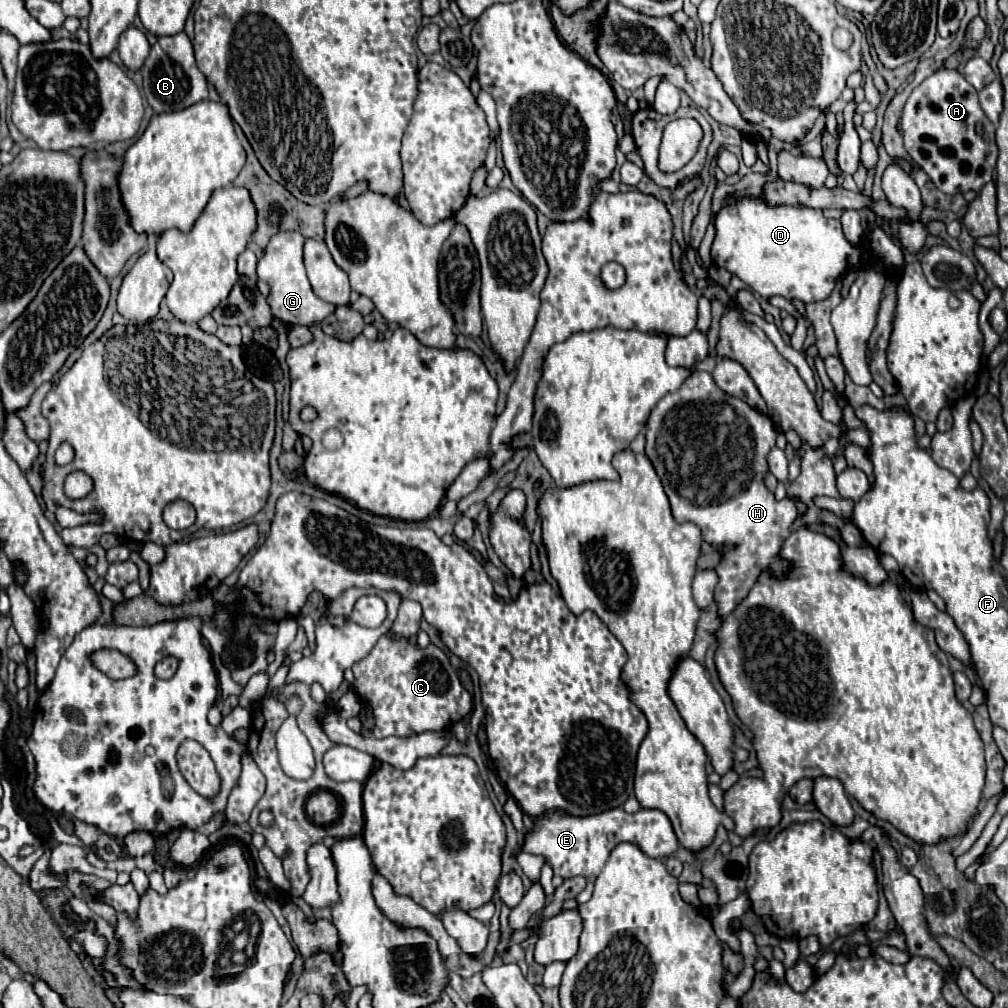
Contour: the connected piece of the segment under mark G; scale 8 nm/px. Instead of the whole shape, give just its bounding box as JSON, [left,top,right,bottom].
[257,232,335,326]

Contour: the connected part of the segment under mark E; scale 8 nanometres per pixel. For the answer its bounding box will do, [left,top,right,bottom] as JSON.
[525,808,679,878]

